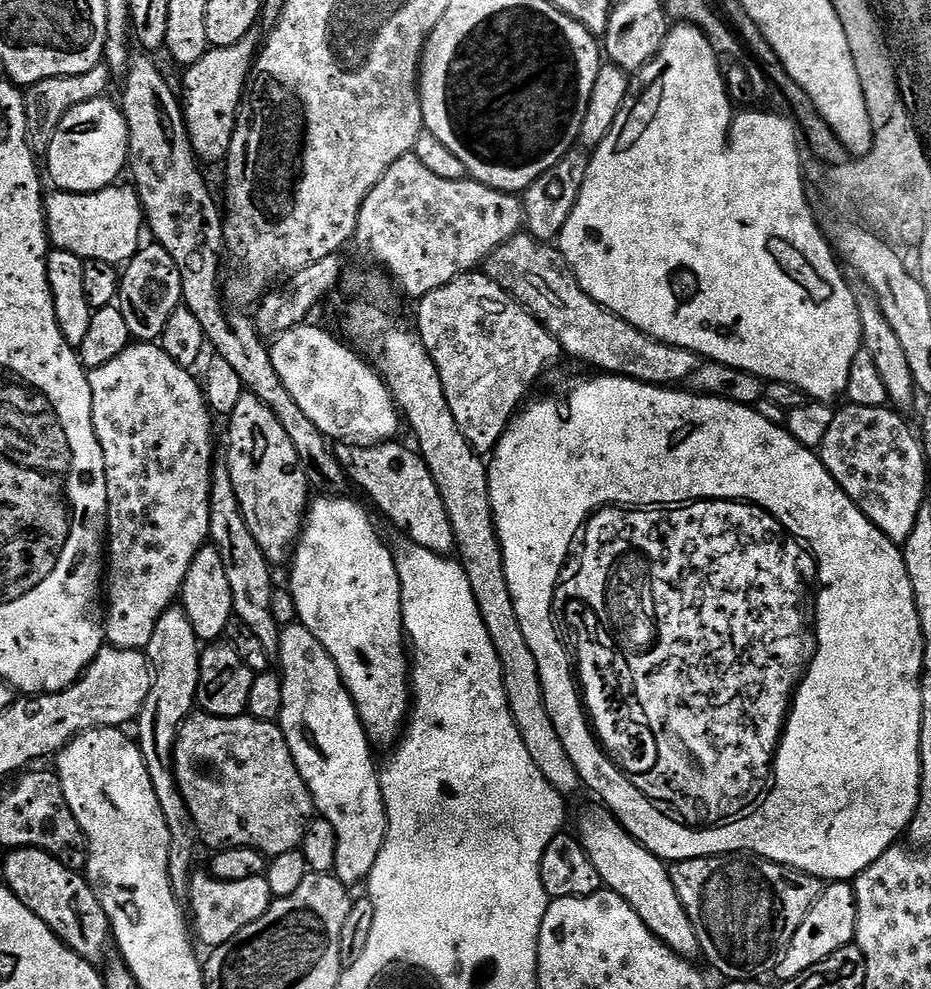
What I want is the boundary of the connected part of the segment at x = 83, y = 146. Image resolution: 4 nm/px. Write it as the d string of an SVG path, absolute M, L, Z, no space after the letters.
M101 98L99 100L91 100L90 102L82 102L82 106L74 106L70 110L70 114L66 114L66 118L62 118L62 122L58 122L58 126L54 130L54 138L50 138L50 146L46 153L48 159L48 172L46 168L46 176L52 179L51 187L61 192L97 192L103 188L113 187L117 183L116 180L120 175L125 175L128 166L128 127L126 126L126 118L122 111L121 105L116 104L109 98Z

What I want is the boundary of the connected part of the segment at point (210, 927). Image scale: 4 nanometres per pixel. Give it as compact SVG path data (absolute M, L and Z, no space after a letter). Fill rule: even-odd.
M208 870L193 871L186 904L189 904L187 907L190 909L191 923L194 925L195 939L201 945L204 943L205 949L208 950L230 942L230 938L242 934L242 930L246 930L250 922L258 922L258 918L266 914L273 899L270 882L264 876L245 878L242 882L226 882L219 880ZM190 907L192 907L192 912Z

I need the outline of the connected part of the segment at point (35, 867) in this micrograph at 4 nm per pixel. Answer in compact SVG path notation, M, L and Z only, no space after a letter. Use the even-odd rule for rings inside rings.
M18 848L7 853L4 860L3 883L50 930L67 948L74 950L86 962L100 966L105 963L104 955L113 943L112 928L102 910L96 889L77 869L68 868L58 858L37 848Z

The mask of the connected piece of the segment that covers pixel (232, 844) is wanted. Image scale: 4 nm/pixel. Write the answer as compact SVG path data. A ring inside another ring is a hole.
M193 714L184 721L180 733L176 739L176 748L172 751L172 764L176 768L176 781L180 787L182 798L192 815L192 821L196 823L196 830L201 841L213 844L213 849L226 848L257 848L265 857L271 858L278 854L295 852L304 841L304 831L309 820L313 819L314 809L312 795L302 778L298 774L294 758L290 754L290 746L286 742L284 733L280 731L279 723L266 720L256 720L250 715L235 716L234 718L222 718L221 716L209 716L207 714Z

